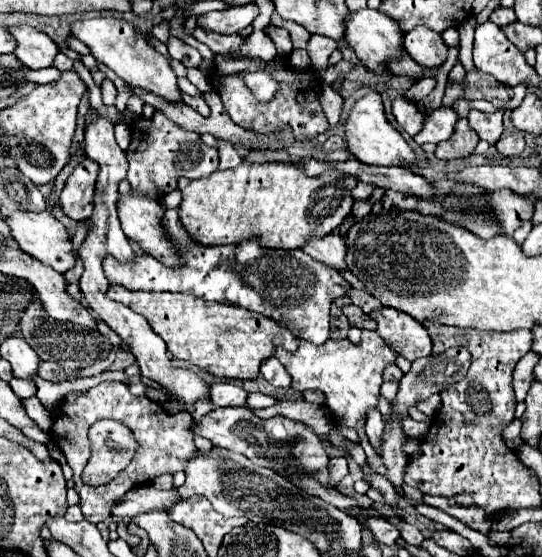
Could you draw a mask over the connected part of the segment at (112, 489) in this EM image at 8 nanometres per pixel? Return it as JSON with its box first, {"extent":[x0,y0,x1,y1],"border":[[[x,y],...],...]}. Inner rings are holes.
{"extent":[51,382,197,524],"border":[[[101,382],[101,384],[93,386],[89,392],[85,392],[81,398],[73,398],[69,394],[67,398],[63,398],[63,402],[57,408],[51,410],[51,418],[53,418],[53,428],[51,428],[53,440],[59,444],[69,466],[73,468],[75,490],[81,496],[79,506],[83,510],[85,520],[89,520],[91,524],[99,524],[105,518],[109,518],[111,506],[119,498],[123,498],[123,494],[127,494],[131,488],[143,486],[161,474],[175,474],[175,472],[183,470],[187,458],[191,458],[191,454],[195,454],[195,450],[197,450],[195,442],[193,442],[193,432],[189,428],[191,414],[187,414],[187,412],[167,414],[159,402],[153,402],[147,396],[133,396],[129,392],[129,388],[121,382]],[[103,418],[113,418],[113,420],[119,420],[125,426],[129,426],[139,442],[139,450],[135,452],[133,462],[113,482],[93,488],[93,486],[83,484],[81,472],[89,460],[87,432],[97,420],[103,420]]]}

